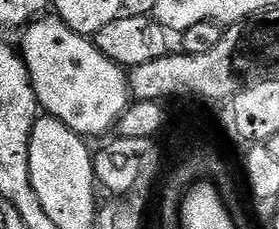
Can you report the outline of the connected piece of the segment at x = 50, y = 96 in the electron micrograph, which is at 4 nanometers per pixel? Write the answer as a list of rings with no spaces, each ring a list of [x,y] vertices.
[[[41,17],[28,24],[24,35],[22,54],[28,66],[28,76],[36,94],[37,104],[44,107],[49,116],[62,121],[74,133],[85,137],[91,135],[107,136],[108,129],[119,122],[121,116],[128,112],[130,106],[130,79],[125,68],[119,67],[110,57],[101,53],[89,36],[74,33],[58,17]]]

